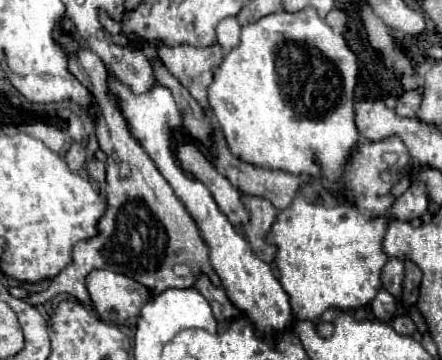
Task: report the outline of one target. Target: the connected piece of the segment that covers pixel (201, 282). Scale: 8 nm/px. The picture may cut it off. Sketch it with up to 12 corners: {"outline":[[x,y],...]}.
{"outline":[[207,276],[195,288],[209,300],[217,320],[243,316],[227,298],[215,288]]}

